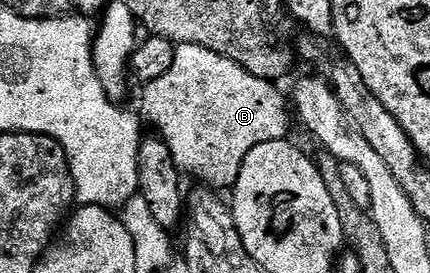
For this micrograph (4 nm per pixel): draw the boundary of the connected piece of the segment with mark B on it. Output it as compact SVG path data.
M182 43L177 47L175 61L171 61L171 69L167 69L163 77L144 84L140 110L143 115L145 110L144 118L153 122L153 127L157 130L154 132L159 133L171 149L171 157L181 172L186 176L201 177L200 182L210 188L231 189L237 184L239 169L243 169L247 153L251 153L255 145L279 141L290 134L291 107L287 102L286 92L284 95L277 87L280 86L276 82L247 73L247 69L217 51L194 43Z

